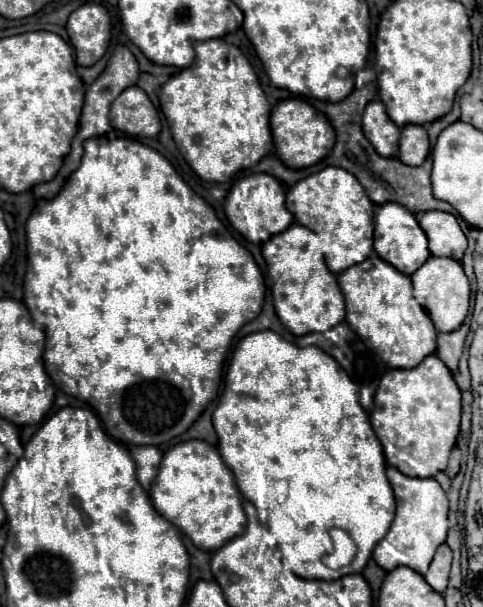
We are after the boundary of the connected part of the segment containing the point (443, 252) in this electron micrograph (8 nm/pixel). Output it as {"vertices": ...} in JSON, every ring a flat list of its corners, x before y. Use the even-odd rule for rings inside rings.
{"vertices":[[422,212,418,222,428,236,428,248,434,256,448,256,462,260,466,252,466,236,458,220,448,212]]}

